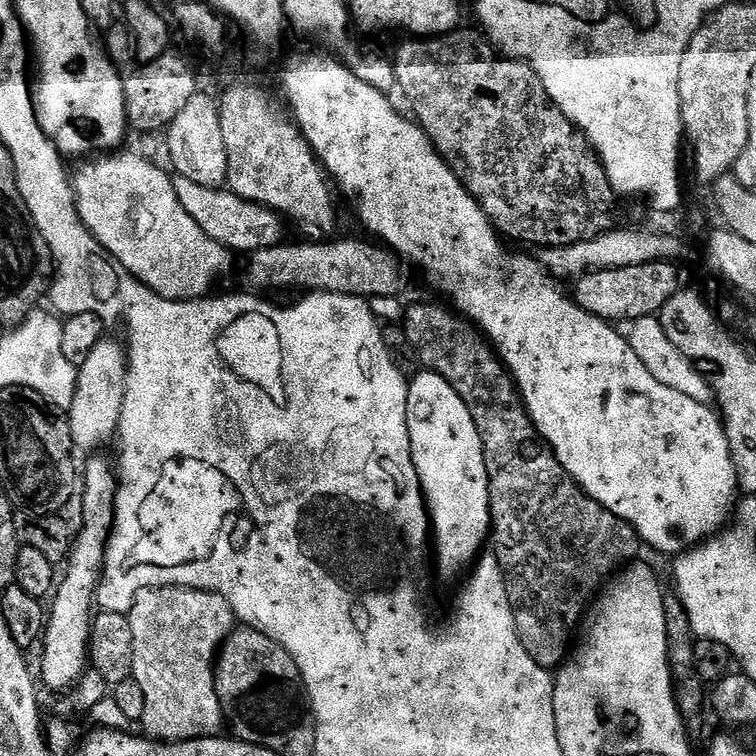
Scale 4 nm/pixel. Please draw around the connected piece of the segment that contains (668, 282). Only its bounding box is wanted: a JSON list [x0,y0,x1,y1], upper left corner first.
[574,260,681,322]

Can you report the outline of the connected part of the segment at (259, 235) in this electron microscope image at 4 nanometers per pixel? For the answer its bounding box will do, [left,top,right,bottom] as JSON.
[172,176,282,254]

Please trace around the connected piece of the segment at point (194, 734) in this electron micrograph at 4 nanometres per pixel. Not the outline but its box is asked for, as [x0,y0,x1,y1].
[126,588,237,742]

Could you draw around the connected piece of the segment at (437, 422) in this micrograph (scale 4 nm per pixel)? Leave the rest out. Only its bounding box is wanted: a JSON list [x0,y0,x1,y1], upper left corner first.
[408,372,492,576]

